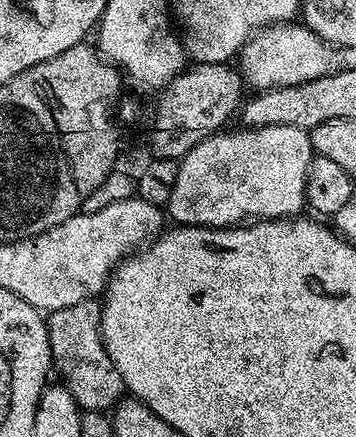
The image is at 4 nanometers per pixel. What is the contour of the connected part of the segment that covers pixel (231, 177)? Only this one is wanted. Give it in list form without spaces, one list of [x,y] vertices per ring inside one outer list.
[[[294,126],[233,129],[204,138],[179,159],[178,175],[167,203],[168,217],[174,223],[182,226],[240,226],[250,220],[292,218],[306,209],[305,189],[309,166],[315,155],[310,135]]]

